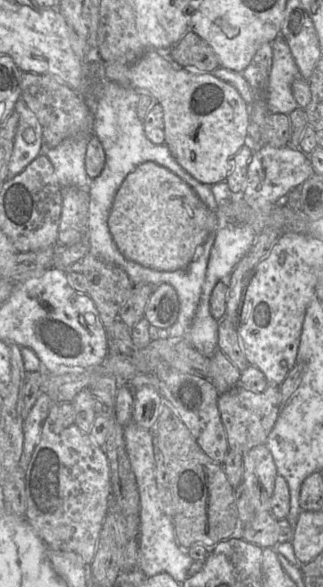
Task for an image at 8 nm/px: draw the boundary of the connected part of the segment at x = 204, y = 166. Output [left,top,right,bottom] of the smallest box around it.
[129,49,249,186]

